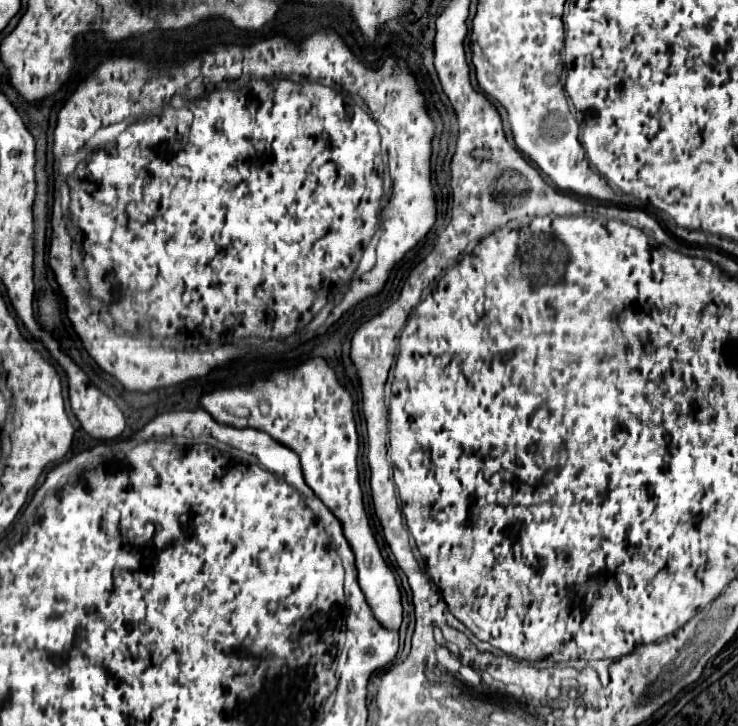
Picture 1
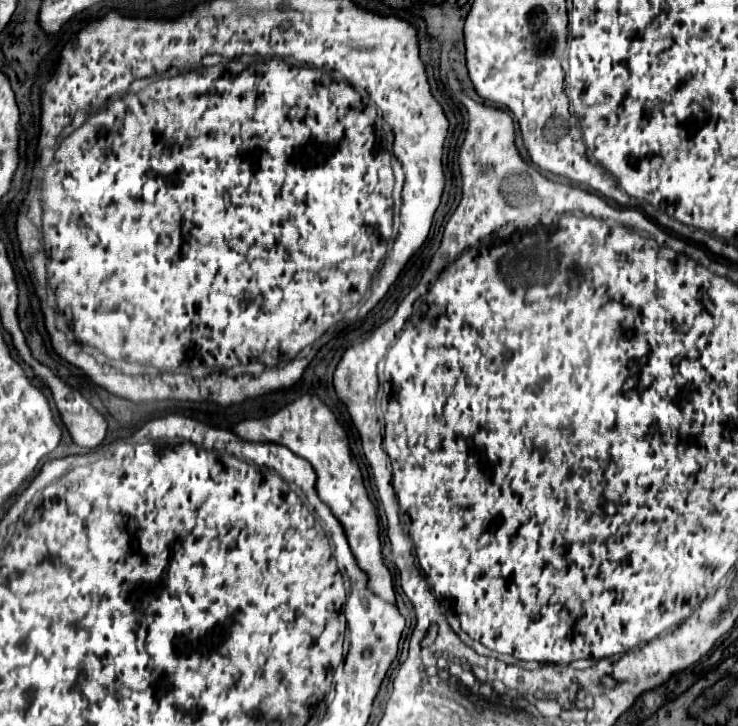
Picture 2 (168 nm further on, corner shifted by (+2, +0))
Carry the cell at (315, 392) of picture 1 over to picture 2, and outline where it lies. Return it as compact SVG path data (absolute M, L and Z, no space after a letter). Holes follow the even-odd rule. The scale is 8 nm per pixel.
M301 394L293 402L279 408L275 414L257 418L257 420L241 420L233 426L233 432L247 440L269 440L287 446L297 456L305 458L315 474L315 490L317 496L331 508L335 518L343 524L351 552L359 564L359 568L367 574L367 588L383 598L389 604L395 604L393 578L389 568L383 564L381 544L379 544L379 524L377 512L371 500L367 498L363 478L355 458L349 452L349 438L345 426L337 420L337 416L329 410L329 406L317 394Z

